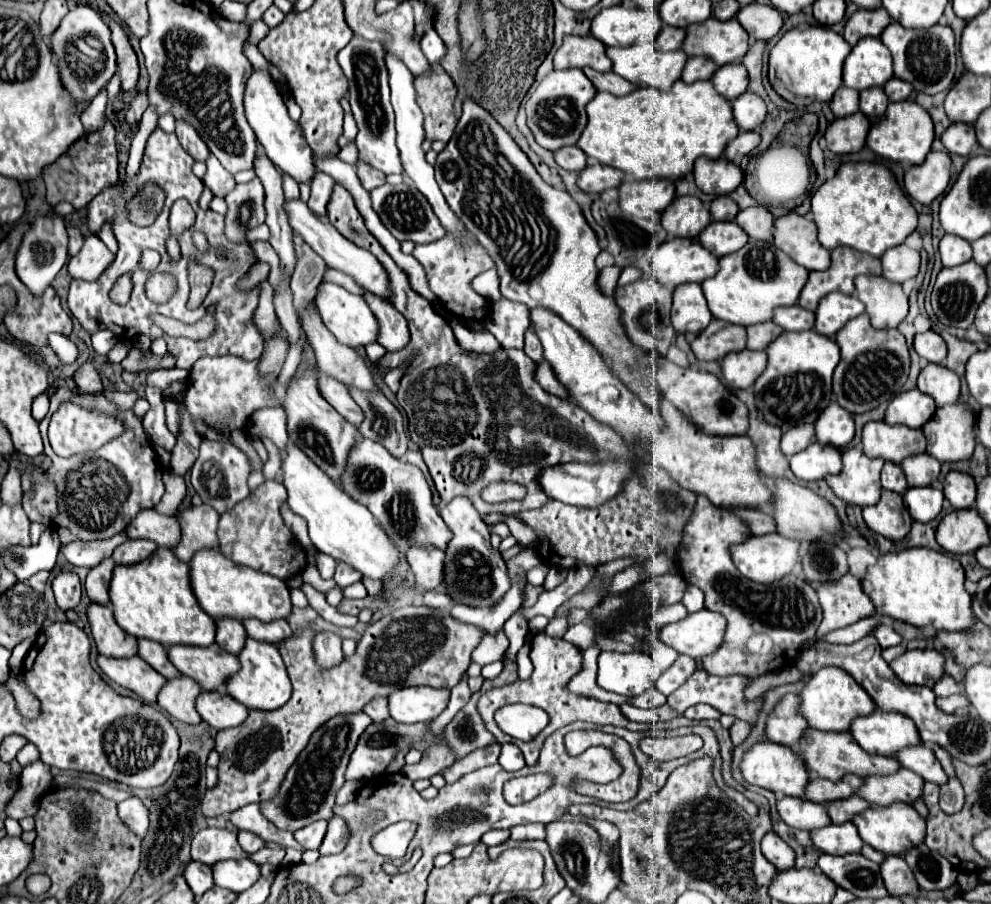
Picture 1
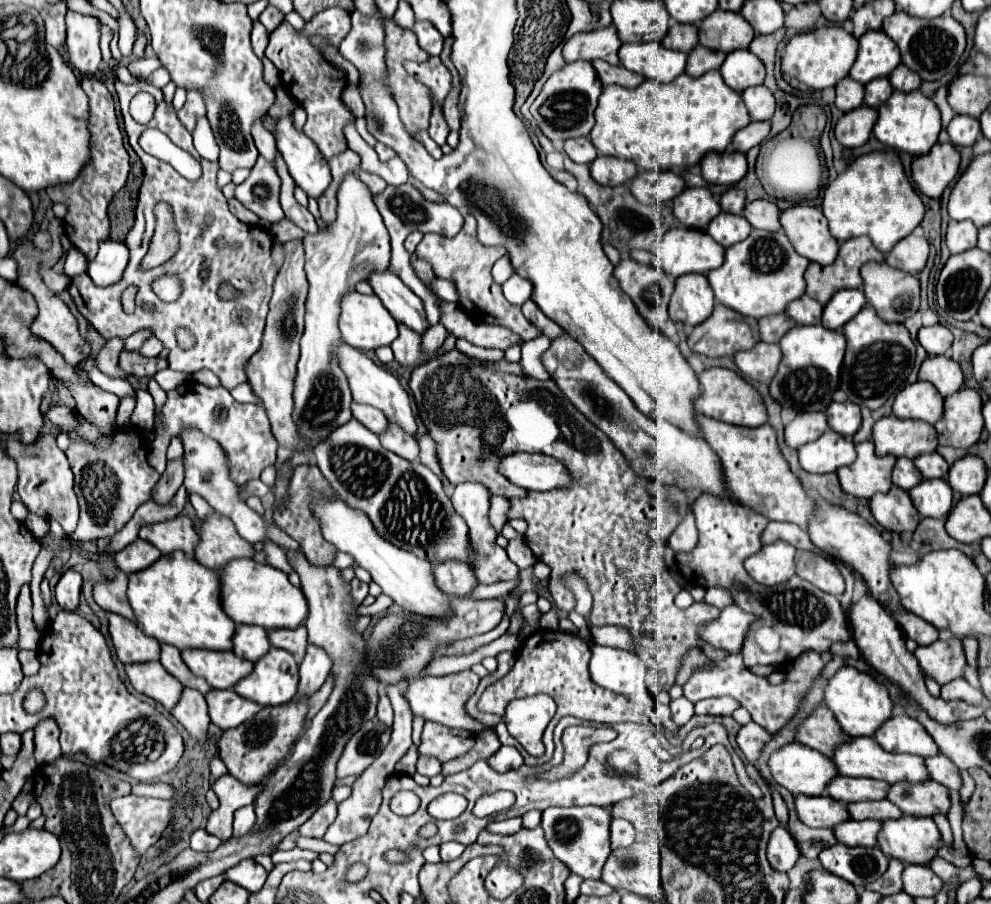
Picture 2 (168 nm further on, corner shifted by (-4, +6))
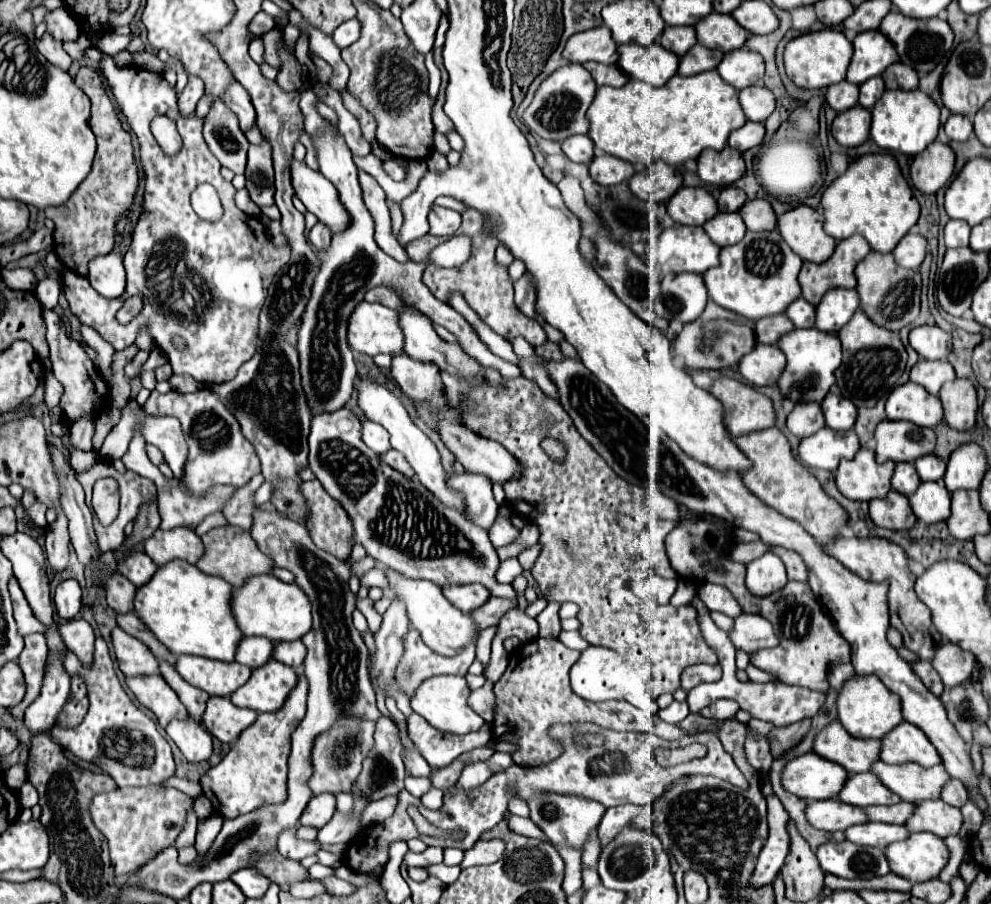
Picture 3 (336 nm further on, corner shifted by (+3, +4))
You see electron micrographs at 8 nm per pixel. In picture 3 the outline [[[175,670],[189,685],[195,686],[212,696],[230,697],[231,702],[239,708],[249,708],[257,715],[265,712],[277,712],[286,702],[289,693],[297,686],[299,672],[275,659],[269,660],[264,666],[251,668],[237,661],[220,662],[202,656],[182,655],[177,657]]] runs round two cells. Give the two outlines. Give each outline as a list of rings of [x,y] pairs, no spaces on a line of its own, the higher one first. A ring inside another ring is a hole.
[[[182,655],[177,657],[175,670],[177,670],[185,682],[203,690],[206,694],[209,694],[209,697],[230,697],[235,690],[245,685],[249,681],[249,677],[251,677],[251,668],[239,664],[237,661],[225,663],[195,655]]]
[[[275,659],[269,660],[264,666],[251,671],[249,681],[235,690],[230,700],[235,706],[249,708],[257,715],[277,712],[297,686],[298,677],[298,670]]]

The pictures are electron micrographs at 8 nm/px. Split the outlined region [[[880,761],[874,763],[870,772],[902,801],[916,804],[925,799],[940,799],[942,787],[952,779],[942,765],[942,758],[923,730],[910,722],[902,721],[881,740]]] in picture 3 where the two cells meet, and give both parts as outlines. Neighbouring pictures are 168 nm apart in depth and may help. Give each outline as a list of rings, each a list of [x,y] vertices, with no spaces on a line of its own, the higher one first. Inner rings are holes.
[[[902,721],[881,740],[880,761],[892,765],[914,763],[922,768],[942,764],[942,758],[923,730]]]
[[[877,761],[870,769],[902,801],[916,804],[925,799],[940,799],[942,787],[952,779],[942,764],[922,768],[918,764],[887,764]]]

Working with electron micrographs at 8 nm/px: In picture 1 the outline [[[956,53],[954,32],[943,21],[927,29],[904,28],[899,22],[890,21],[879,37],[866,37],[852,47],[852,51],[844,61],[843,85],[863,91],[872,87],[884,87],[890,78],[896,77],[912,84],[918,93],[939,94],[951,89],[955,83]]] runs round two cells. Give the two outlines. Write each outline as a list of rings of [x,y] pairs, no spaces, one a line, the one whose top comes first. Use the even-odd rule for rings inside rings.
[[[890,21],[879,37],[892,53],[894,77],[912,84],[916,92],[939,94],[951,89],[955,83],[957,63],[955,36],[952,28],[943,21],[927,29],[904,28],[899,22]]]
[[[880,37],[859,40],[844,61],[843,85],[863,91],[884,87],[894,77],[892,53]]]

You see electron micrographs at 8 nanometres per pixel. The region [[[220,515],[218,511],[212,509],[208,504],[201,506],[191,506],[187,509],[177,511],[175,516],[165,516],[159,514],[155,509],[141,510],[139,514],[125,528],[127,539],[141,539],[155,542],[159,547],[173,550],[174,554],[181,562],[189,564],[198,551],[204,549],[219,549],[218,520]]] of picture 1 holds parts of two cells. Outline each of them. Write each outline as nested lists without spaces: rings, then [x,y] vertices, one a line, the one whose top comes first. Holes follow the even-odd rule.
[[[203,503],[198,507],[182,508],[175,517],[181,526],[181,540],[179,545],[173,548],[173,552],[181,562],[189,564],[198,551],[219,549],[216,528],[220,515],[212,506]]]
[[[155,509],[141,510],[125,528],[127,539],[155,542],[159,547],[173,550],[181,540],[181,526],[175,516],[159,514]]]

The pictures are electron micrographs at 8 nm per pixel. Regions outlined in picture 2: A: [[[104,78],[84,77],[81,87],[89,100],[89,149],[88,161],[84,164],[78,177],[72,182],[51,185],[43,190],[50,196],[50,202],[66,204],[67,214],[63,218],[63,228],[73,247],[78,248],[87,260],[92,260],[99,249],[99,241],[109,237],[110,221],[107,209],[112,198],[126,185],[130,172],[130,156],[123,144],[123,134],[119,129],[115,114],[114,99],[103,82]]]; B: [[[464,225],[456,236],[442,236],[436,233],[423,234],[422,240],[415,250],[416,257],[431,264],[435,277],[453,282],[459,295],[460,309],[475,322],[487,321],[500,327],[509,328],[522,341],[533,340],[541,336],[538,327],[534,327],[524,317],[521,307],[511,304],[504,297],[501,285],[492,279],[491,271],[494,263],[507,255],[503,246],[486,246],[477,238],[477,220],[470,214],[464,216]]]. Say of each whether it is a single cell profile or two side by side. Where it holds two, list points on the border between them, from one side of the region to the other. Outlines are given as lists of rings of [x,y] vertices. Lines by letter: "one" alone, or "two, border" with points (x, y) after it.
A: one
B: one

